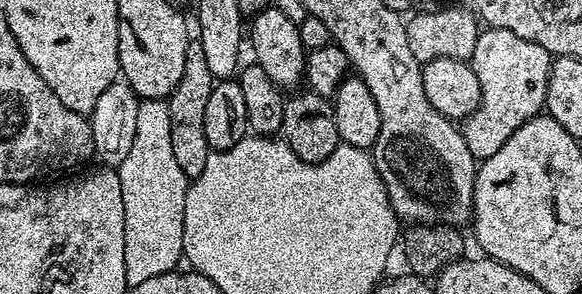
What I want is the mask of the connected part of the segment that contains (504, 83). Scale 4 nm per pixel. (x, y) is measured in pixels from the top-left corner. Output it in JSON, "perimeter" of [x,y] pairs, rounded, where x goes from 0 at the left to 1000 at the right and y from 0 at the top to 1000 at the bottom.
{"perimeter":[[[840,92],[821,116],[809,224],[816,262],[823,262],[826,350],[792,432],[802,507],[809,507],[821,548],[845,534],[856,507],[864,507],[871,466],[878,466],[892,425],[931,388],[945,211],[945,180],[933,167],[933,153],[899,139],[899,126],[885,126],[878,99]]]}

